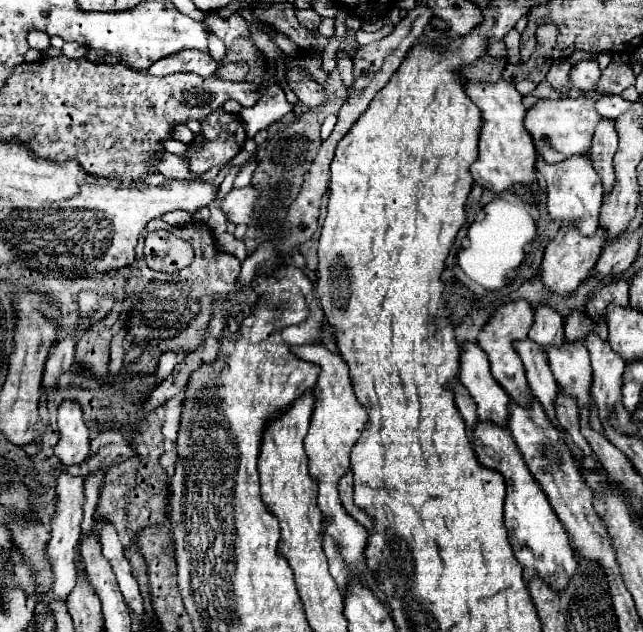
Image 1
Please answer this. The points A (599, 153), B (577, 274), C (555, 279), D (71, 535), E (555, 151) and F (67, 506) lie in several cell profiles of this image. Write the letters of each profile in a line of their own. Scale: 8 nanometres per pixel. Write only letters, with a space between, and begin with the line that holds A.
A
B C
D F
E

